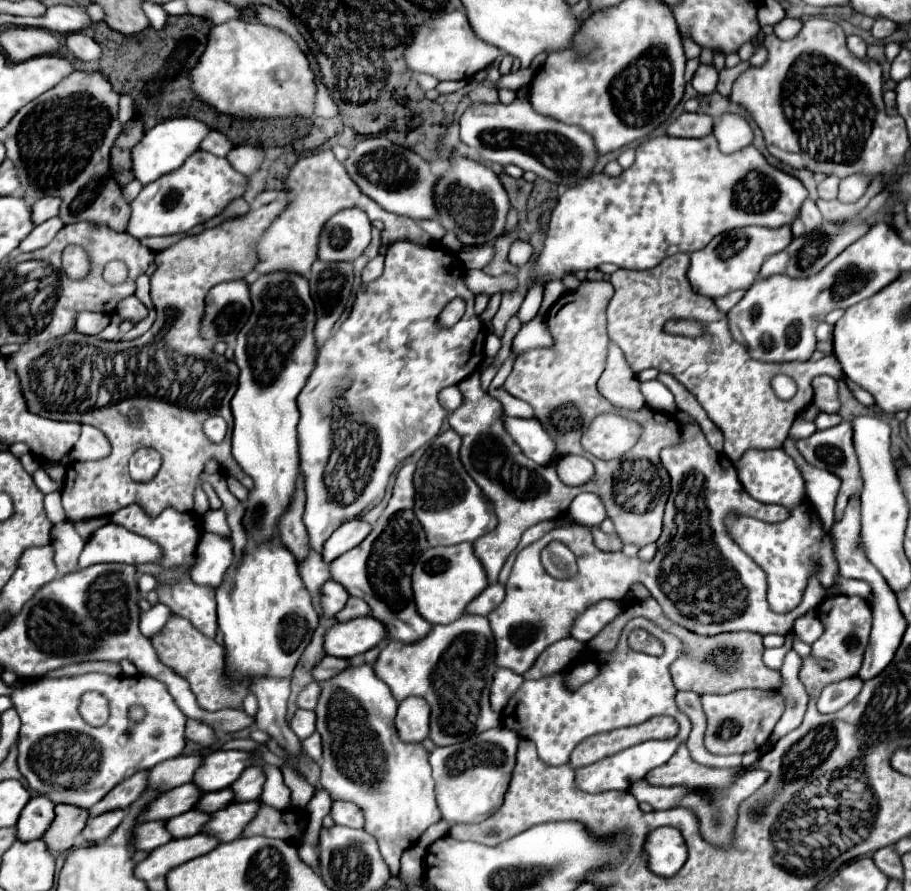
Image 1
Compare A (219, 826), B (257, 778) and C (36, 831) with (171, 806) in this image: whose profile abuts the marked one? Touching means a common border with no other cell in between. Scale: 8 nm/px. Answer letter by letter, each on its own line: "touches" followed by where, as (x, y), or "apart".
A: apart
B: apart
C: apart

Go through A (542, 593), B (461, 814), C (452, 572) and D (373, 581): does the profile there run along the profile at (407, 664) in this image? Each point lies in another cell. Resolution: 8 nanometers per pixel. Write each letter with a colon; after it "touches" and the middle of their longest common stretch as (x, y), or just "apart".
A: touches (495, 640)
B: touches (468, 738)
C: touches (449, 622)
D: touches (411, 642)

